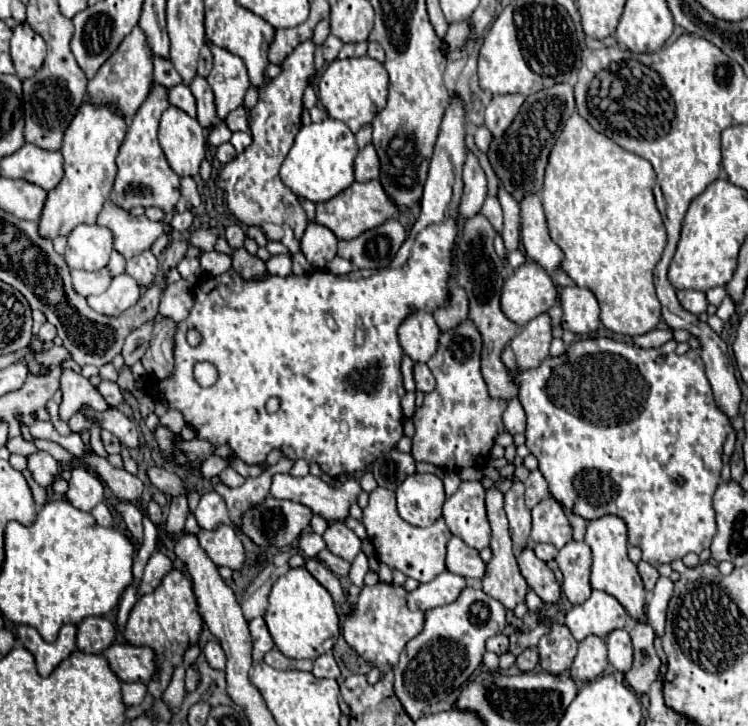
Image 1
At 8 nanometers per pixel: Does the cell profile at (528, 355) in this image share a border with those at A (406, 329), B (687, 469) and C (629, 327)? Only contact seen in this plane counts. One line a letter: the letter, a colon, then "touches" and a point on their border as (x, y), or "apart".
A: apart
B: touches (535, 367)
C: apart

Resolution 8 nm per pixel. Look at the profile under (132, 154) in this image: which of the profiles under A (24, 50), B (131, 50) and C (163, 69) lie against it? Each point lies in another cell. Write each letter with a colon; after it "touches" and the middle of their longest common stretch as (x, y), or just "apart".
A: apart
B: touches (142, 102)
C: touches (160, 85)

